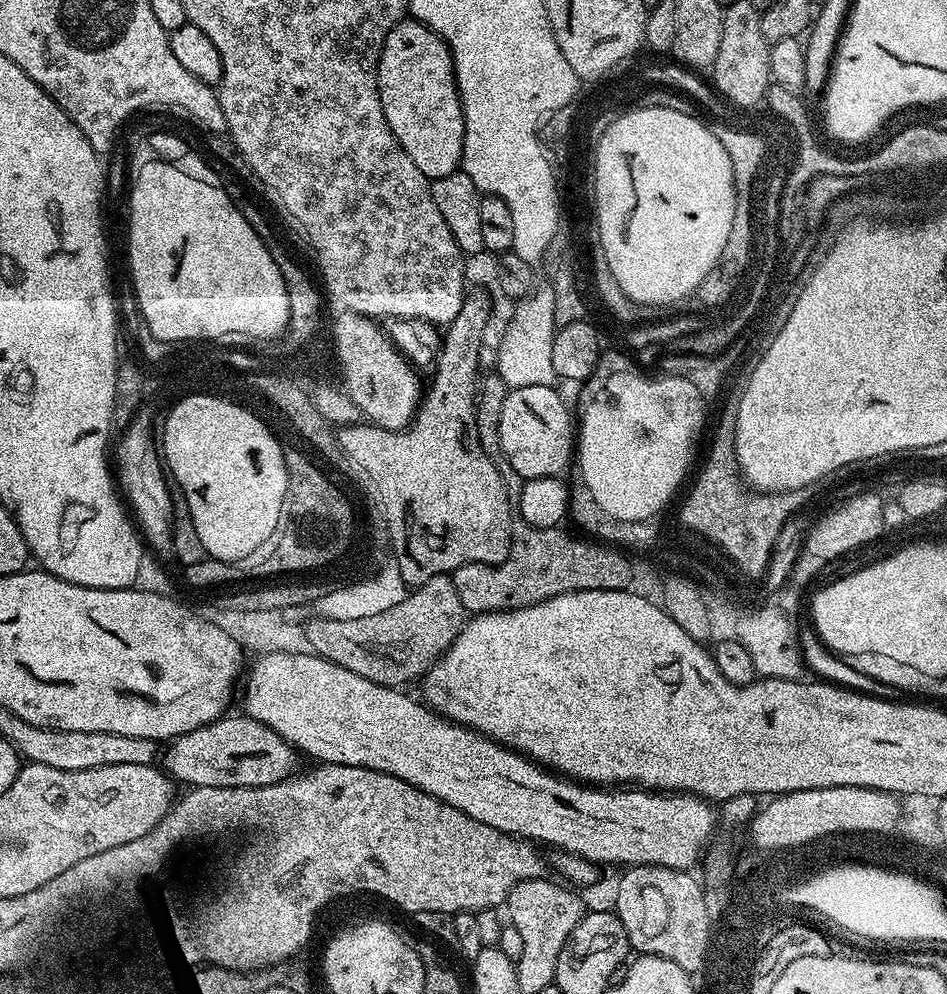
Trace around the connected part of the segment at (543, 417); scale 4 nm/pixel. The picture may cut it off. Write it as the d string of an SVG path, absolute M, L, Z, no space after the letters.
M522 386L509 391L506 403L502 406L502 422L498 426L500 435L499 455L510 466L514 466L516 473L524 480L560 476L563 468L574 460L574 416L568 413L562 397L556 393L553 386Z

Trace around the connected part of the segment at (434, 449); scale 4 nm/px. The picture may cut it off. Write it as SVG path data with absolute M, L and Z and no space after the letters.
M473 291L474 294L465 295L462 310L458 310L458 318L454 318L452 323L447 325L440 341L440 353L431 373L432 381L427 381L426 391L420 401L420 407L416 410L416 416L407 428L402 428L398 432L391 432L385 428L378 428L371 422L361 422L341 427L335 433L335 440L340 444L342 454L346 456L350 465L358 472L358 478L364 483L363 491L366 496L376 503L375 511L379 513L388 528L387 537L390 541L390 548L396 551L395 567L399 568L404 583L409 586L417 586L430 582L430 578L450 574L458 570L458 566L467 564L501 564L510 554L512 545L512 525L514 523L514 500L509 496L506 486L502 482L502 474L498 470L496 460L482 450L482 442L478 438L478 426L476 425L476 389L478 387L478 375L476 371L480 368L480 347L484 344L484 331L489 331L489 299L481 295L481 291Z

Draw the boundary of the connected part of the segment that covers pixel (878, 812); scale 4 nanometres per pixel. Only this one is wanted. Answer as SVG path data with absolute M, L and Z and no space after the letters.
M815 788L786 792L769 800L750 821L751 843L760 846L823 841L835 837L835 832L890 834L897 829L902 815L901 801L893 793L873 788Z

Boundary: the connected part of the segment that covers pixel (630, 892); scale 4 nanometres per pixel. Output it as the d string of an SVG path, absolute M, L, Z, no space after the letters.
M638 864L629 867L625 872L628 873L616 884L614 911L626 930L629 945L637 953L666 958L675 962L677 966L682 966L682 970L691 973L695 964L700 964L706 940L706 918L702 910L704 904L700 902L700 897L705 895L702 884L694 885L688 880L691 871L657 864Z

